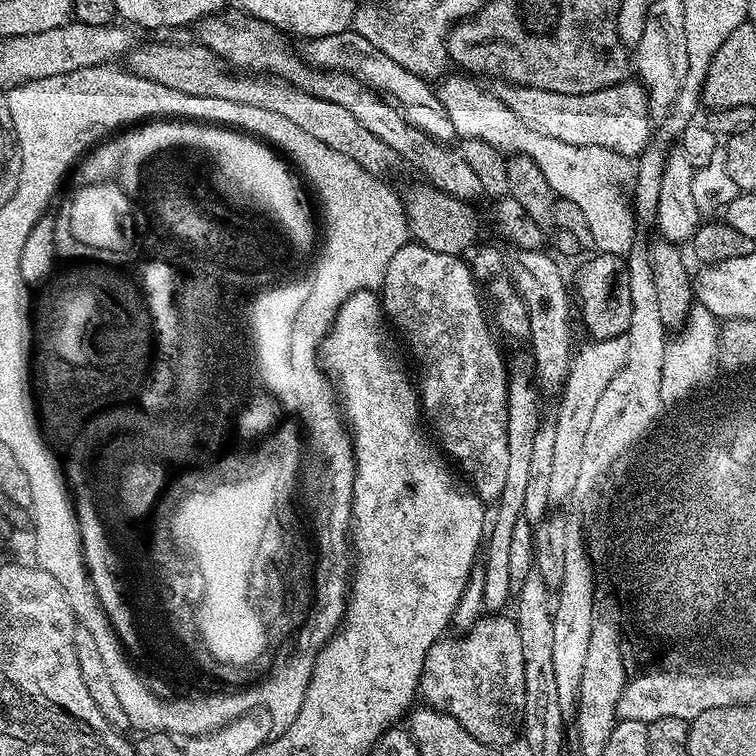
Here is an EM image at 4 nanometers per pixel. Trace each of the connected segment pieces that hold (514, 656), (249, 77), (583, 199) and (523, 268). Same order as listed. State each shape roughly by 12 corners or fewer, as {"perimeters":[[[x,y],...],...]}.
{"perimeters":[[[488,614],[439,638],[423,703],[489,746],[524,723],[522,638]],[[199,42],[136,46],[127,71],[246,102],[384,174],[396,152],[350,110],[237,70]],[[464,74],[436,89],[456,136],[534,160],[591,243],[621,255],[633,161],[525,126]],[[516,255],[536,372],[568,374],[568,296],[557,257]]]}

